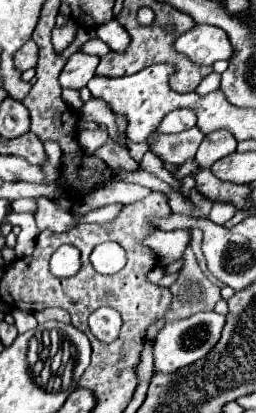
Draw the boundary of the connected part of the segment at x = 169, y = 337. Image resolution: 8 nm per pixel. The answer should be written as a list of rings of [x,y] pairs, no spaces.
[[[198,312],[186,320],[166,322],[166,326],[160,330],[154,342],[154,368],[156,372],[174,372],[182,366],[190,366],[198,360],[202,360],[218,342],[220,332],[224,328],[226,316],[220,316],[216,312]]]

